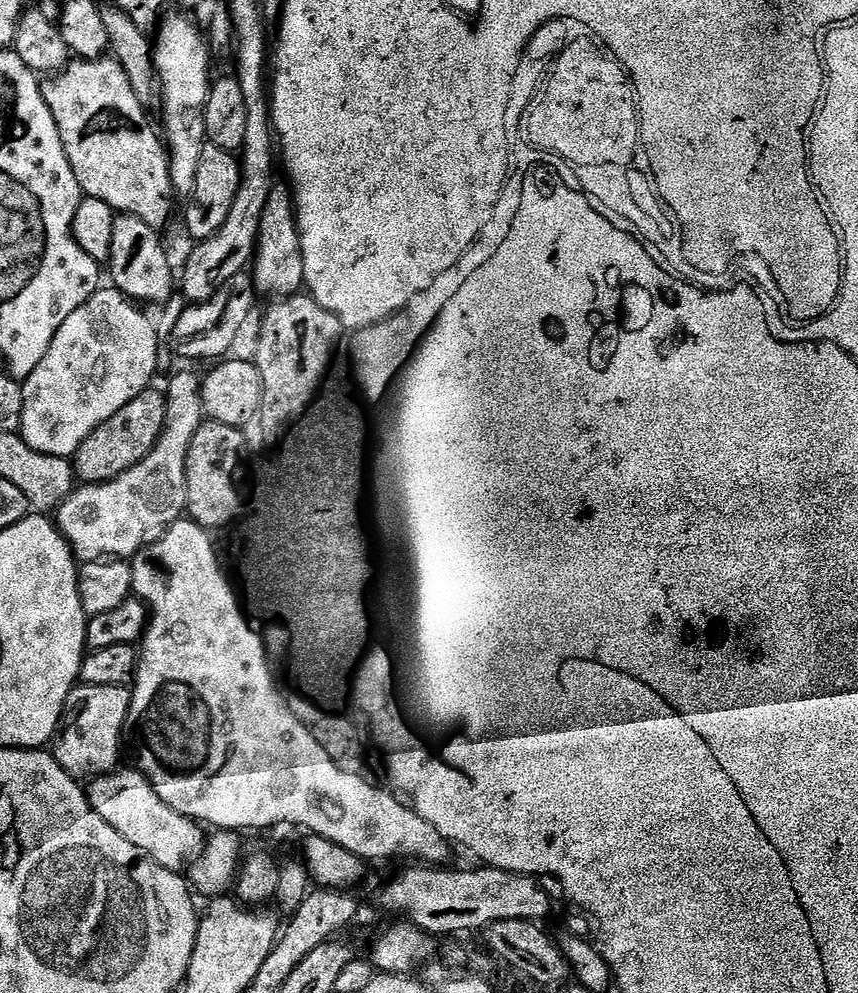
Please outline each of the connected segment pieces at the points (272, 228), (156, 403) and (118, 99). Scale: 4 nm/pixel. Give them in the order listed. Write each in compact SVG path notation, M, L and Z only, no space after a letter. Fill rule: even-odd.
M276 182L270 190L266 208L261 216L259 240L254 255L254 283L261 297L283 298L295 296L304 284L304 263L302 262L302 242L296 221L296 197L291 187L284 182Z
M145 390L138 394L138 398L126 402L126 406L122 406L122 410L114 414L114 418L102 422L102 426L95 428L86 438L86 442L78 446L71 462L81 485L104 484L107 480L118 478L151 454L152 447L164 432L164 421L168 418L165 393L152 391Z
M76 58L65 64L59 72L49 75L43 81L42 91L46 106L50 106L50 114L54 114L66 158L74 170L74 178L78 178L81 193L89 200L106 202L106 206L110 206L117 214L137 216L152 228L164 230L172 216L174 199L168 169L168 149L162 143L161 133L152 129L144 113L147 112L146 106L138 102L138 94L134 94L134 86L130 86L126 70L122 70L115 58Z

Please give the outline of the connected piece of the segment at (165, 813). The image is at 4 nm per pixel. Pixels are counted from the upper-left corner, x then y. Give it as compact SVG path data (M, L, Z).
M113 770L107 776L97 776L87 785L88 801L95 810L126 842L134 842L149 860L158 866L180 870L185 867L203 849L206 843L206 832L197 821L189 816L178 814L150 786L150 782L138 770L120 772Z

